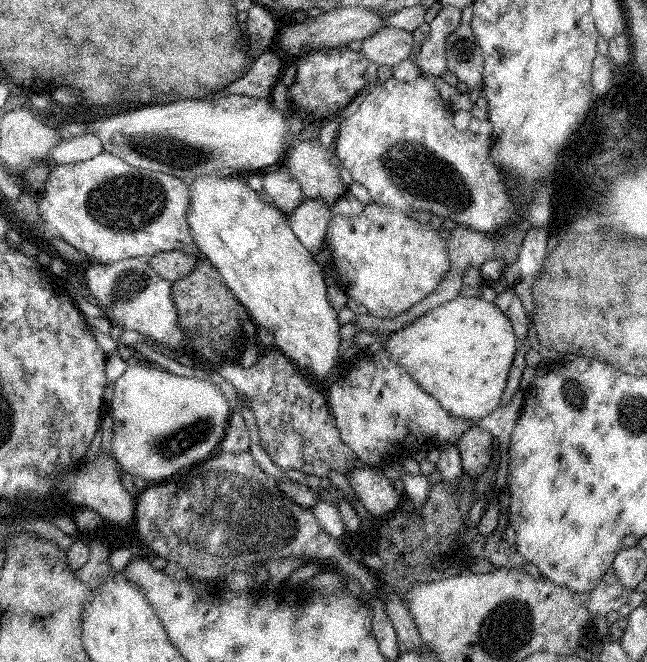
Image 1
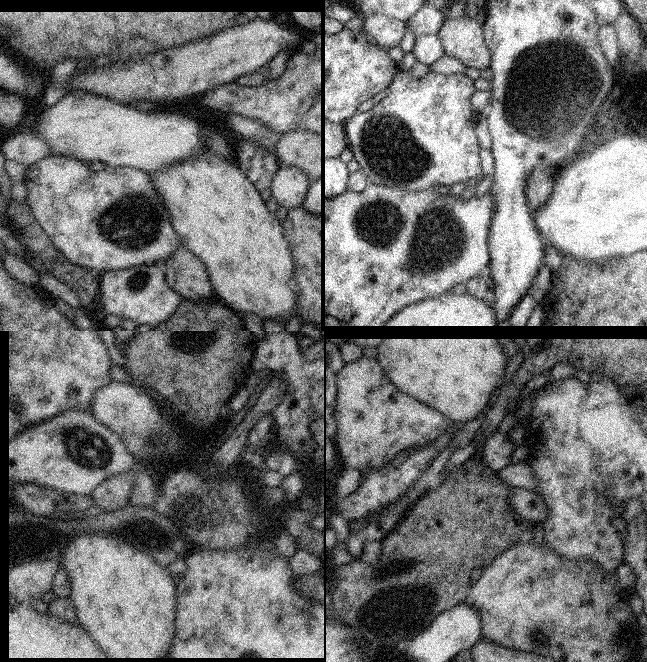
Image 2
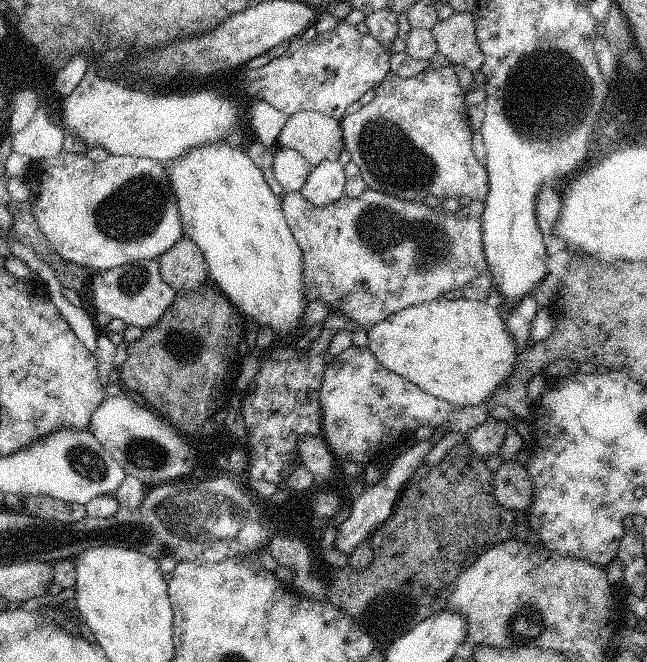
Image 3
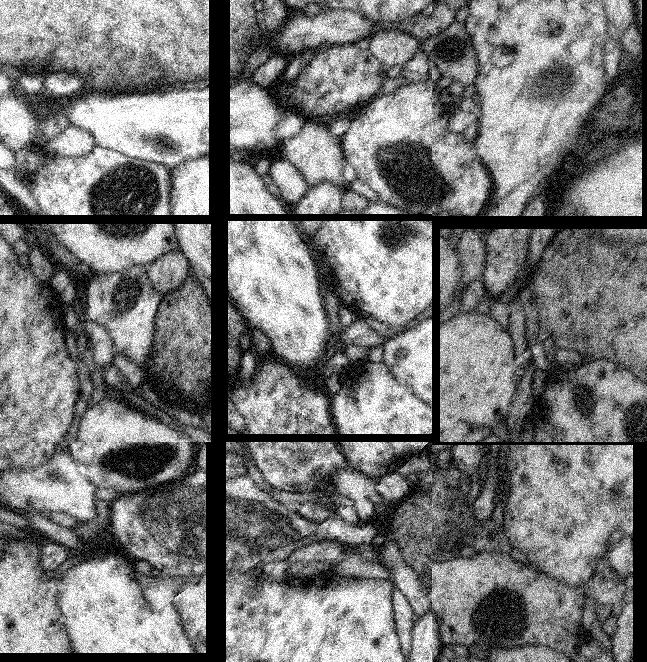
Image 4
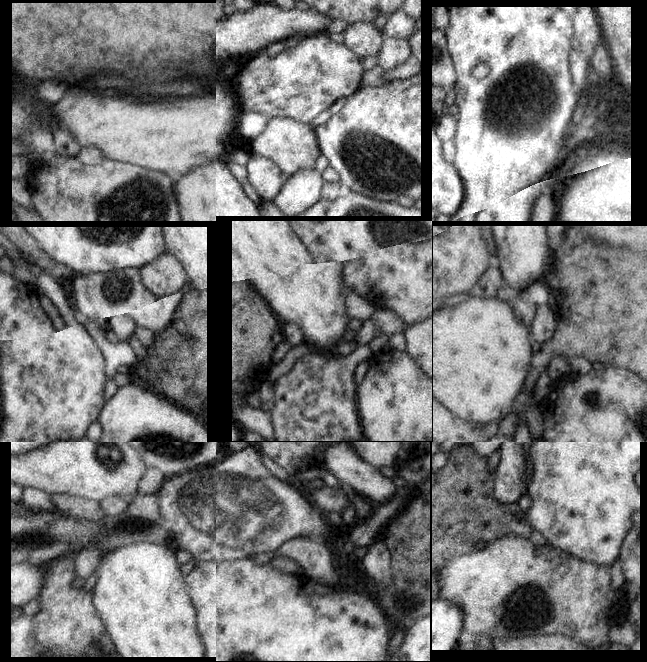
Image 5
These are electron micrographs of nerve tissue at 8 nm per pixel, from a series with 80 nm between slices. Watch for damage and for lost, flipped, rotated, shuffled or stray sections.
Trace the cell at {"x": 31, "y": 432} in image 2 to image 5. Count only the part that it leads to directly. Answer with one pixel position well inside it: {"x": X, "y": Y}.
{"x": 92, "y": 464}

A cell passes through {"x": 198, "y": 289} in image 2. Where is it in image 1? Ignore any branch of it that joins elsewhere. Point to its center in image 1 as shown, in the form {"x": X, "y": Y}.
{"x": 173, "y": 265}

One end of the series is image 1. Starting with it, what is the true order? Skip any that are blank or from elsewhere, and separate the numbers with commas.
1, 4, 5, 3, 2

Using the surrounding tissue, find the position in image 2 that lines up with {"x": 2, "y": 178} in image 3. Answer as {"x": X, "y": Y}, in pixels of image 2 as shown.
{"x": 0, "y": 184}

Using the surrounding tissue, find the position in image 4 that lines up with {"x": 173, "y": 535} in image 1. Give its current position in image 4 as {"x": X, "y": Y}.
{"x": 158, "y": 542}

